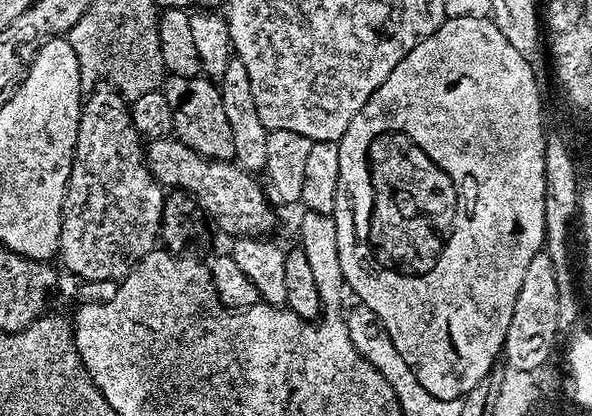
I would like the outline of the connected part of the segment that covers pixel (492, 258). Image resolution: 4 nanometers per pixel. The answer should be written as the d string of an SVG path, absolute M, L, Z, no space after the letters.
M446 18L431 37L419 41L395 69L375 89L375 93L351 117L347 133L337 143L339 149L339 185L335 193L335 233L339 245L339 265L343 269L346 288L358 296L360 302L375 313L381 326L387 329L399 357L415 373L419 385L440 399L463 400L465 395L488 375L505 349L507 325L511 325L511 313L515 309L515 297L519 297L519 285L527 274L527 265L535 253L545 245L545 140L547 130L541 120L541 91L528 63L526 52L515 49L493 23L492 18Z

